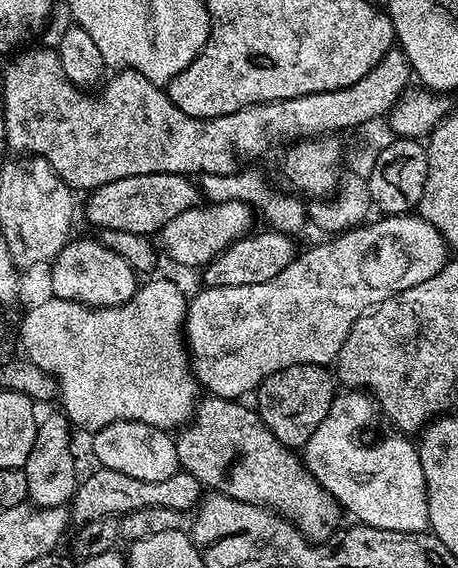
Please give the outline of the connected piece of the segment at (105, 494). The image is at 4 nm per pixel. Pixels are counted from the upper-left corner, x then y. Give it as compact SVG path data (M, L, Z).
M96 467L96 472L91 472L87 477L82 477L81 483L73 497L73 501L69 506L69 516L72 521L76 520L76 525L86 526L93 520L99 520L103 516L114 516L123 518L126 512L137 514L146 508L156 508L157 506L169 506L169 510L177 510L181 514L187 514L192 511L200 503L201 485L196 476L192 476L190 472L178 471L171 478L162 479L161 481L142 481L139 478L130 477L118 470Z

